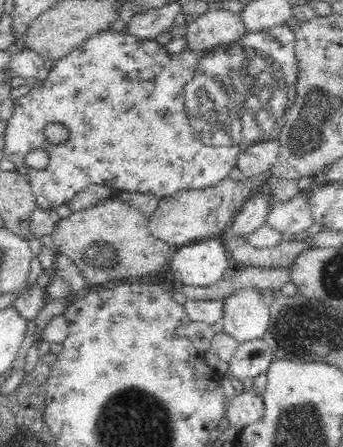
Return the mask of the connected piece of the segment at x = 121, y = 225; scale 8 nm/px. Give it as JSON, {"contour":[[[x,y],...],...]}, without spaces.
{"contour":[[[113,198],[103,200],[60,219],[51,233],[53,245],[75,261],[88,288],[104,286],[111,279],[129,279],[137,275],[153,278],[168,263],[174,247],[155,239],[141,215],[130,202]]]}

